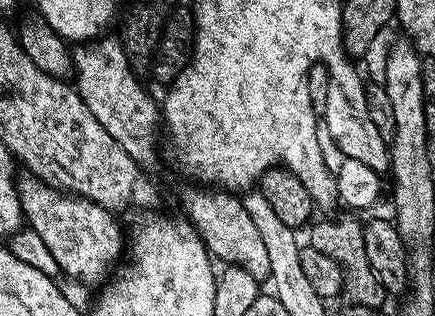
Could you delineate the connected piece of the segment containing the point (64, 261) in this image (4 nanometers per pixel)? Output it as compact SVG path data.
M24 175L18 177L17 193L26 225L41 237L64 275L87 286L102 285L125 252L125 233L115 220L116 215L89 199L61 191L35 175Z

